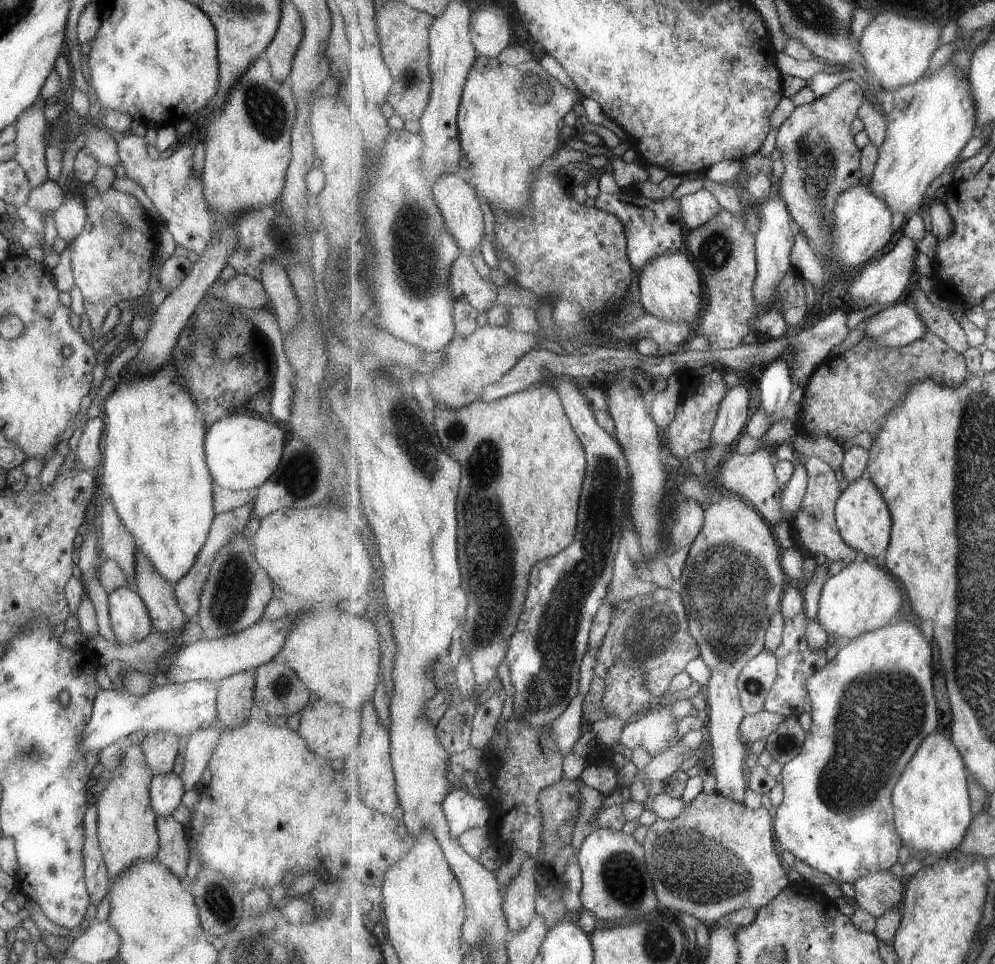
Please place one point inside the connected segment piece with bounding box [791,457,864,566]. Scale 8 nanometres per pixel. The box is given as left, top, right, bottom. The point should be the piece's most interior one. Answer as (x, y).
(816, 530)

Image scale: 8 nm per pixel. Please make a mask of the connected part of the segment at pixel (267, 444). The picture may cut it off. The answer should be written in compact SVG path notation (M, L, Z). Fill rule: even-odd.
M243 409L220 418L209 427L204 438L206 462L213 481L236 492L255 491L278 470L287 438L288 432L284 432L276 420L250 410Z

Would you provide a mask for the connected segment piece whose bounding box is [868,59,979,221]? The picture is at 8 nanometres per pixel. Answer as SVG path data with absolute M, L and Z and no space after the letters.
M951 59L931 76L916 84L907 84L896 90L869 88L881 104L888 120L888 140L881 146L877 170L868 180L874 194L884 200L894 214L902 213L905 221L928 202L930 184L946 170L958 163L964 149L978 135L978 102L970 76L960 70Z

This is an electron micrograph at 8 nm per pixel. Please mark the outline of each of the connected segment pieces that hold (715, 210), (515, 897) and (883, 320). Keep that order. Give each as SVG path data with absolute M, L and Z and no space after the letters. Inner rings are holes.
M705 188L683 196L680 199L680 204L684 210L684 222L688 230L696 230L706 225L723 209L716 194Z
M532 857L526 860L522 872L507 888L505 911L511 926L511 938L520 934L520 930L528 930L536 918L536 898L539 893L536 883L537 864L537 860Z
M903 301L868 317L861 329L864 336L874 338L878 344L892 348L908 346L917 340L922 340L930 331L916 306Z

